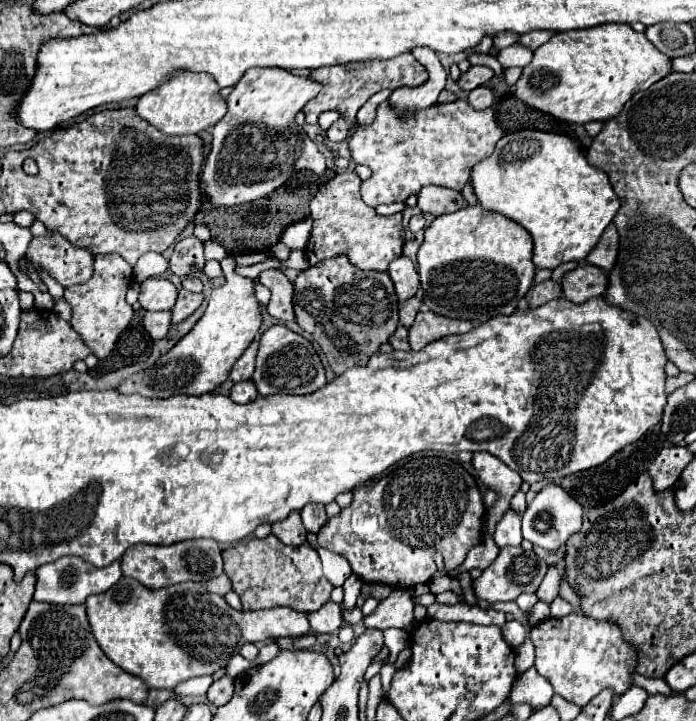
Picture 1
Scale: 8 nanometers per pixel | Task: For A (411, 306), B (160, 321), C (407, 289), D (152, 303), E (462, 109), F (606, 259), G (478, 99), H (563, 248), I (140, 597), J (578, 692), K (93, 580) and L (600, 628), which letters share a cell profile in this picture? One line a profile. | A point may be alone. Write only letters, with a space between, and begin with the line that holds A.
A
B
C
D
E
F
G
H
I
J L
K

